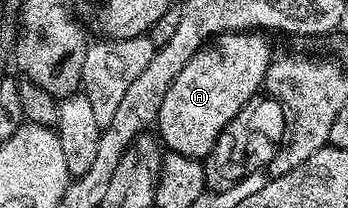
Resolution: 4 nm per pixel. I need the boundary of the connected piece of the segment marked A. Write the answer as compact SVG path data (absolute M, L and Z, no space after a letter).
M260 31L220 33L217 37L205 41L203 47L192 56L190 63L186 63L186 67L178 71L178 79L170 83L166 99L162 99L162 111L158 111L155 123L165 150L197 159L207 157L214 143L218 143L218 135L222 135L226 123L230 123L230 119L234 119L234 115L242 111L246 102L261 92L266 71L274 60L274 52L272 53L264 37L267 36Z

